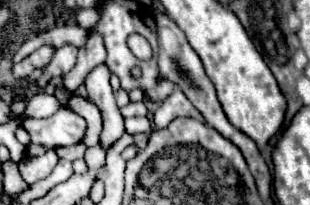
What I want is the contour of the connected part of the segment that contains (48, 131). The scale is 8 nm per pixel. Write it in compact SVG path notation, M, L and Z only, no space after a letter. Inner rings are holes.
M60 109L48 119L24 119L22 127L32 137L28 155L42 155L46 149L70 146L82 141L86 121L74 111Z

